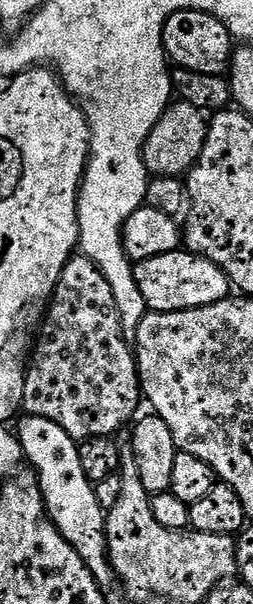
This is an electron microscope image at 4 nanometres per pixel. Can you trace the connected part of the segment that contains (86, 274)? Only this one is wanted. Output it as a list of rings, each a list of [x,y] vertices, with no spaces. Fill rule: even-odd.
[[[83,255],[69,257],[57,288],[53,291],[53,298],[49,301],[39,335],[27,360],[21,402],[28,415],[51,418],[51,422],[63,426],[70,438],[78,442],[100,436],[116,437],[117,431],[138,415],[137,407],[143,404],[137,358],[121,325],[115,294],[111,294],[111,285],[107,278],[103,278],[95,262]]]

